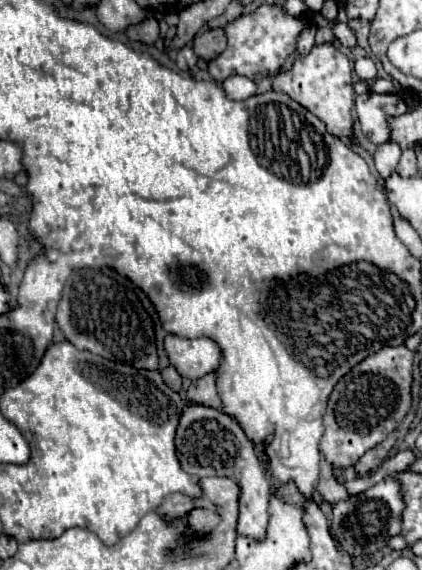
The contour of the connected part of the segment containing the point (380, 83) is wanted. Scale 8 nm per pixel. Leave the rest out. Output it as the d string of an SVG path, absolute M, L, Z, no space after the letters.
M384 78L377 79L373 83L371 90L376 93L397 93L398 92L394 82L390 79L384 79Z

